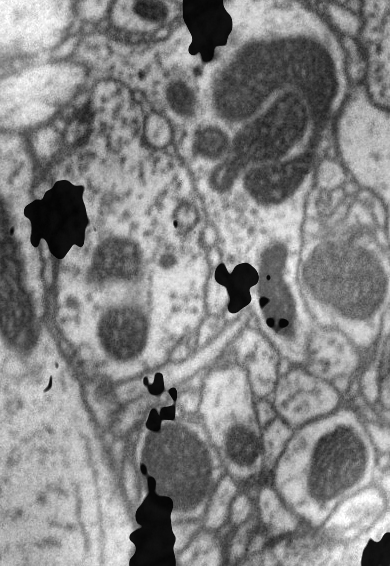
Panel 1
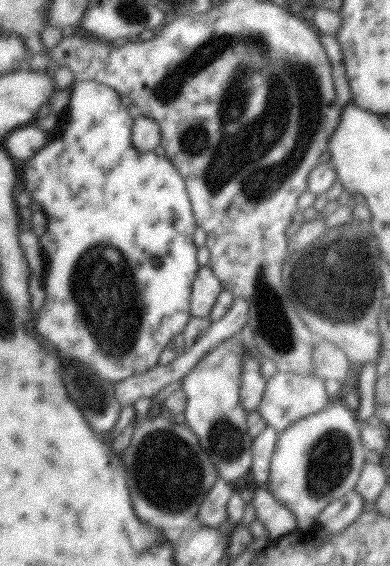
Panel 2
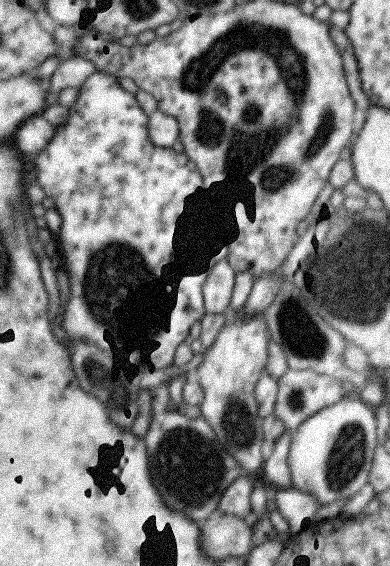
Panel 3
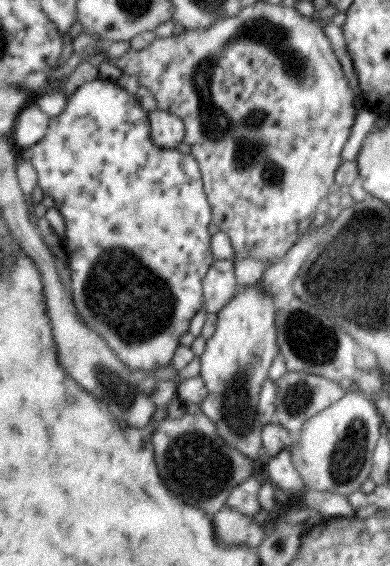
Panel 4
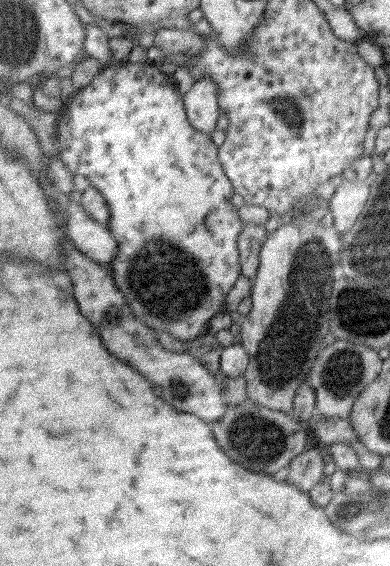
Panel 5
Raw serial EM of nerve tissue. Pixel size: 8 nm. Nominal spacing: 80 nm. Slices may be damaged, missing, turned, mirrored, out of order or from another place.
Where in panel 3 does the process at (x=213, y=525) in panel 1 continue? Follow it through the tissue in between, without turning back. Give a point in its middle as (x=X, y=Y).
(x=238, y=502)

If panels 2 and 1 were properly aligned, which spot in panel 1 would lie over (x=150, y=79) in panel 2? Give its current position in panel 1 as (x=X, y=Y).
(x=165, y=75)

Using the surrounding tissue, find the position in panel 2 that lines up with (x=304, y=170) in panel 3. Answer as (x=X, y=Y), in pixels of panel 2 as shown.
(x=289, y=174)

